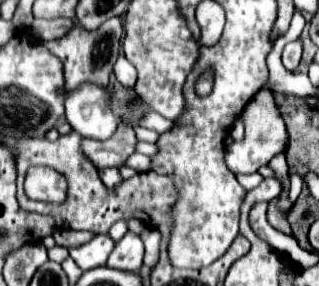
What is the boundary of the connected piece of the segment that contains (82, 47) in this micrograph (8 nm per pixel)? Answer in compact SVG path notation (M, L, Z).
M112 17L112 19L104 21L98 29L88 31L78 23L78 19L74 19L74 29L70 29L60 39L42 41L32 29L30 29L30 39L44 43L64 63L64 75L66 75L64 89L66 89L66 93L70 93L84 81L92 81L96 85L108 85L112 67L116 63L116 57L120 55L120 41L124 39L124 23L122 23L122 17Z

